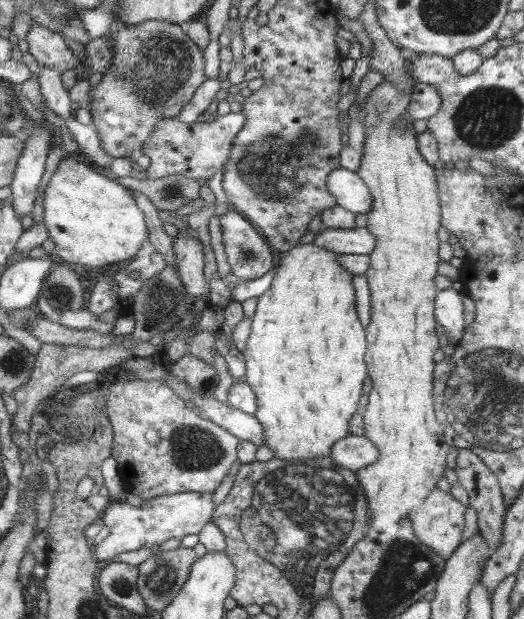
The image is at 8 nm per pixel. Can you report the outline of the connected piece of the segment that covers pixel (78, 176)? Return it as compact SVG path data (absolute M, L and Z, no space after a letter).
M64 153L58 161L44 188L42 206L44 228L54 244L52 254L81 271L130 260L149 235L146 217L130 191L94 171L77 153Z

